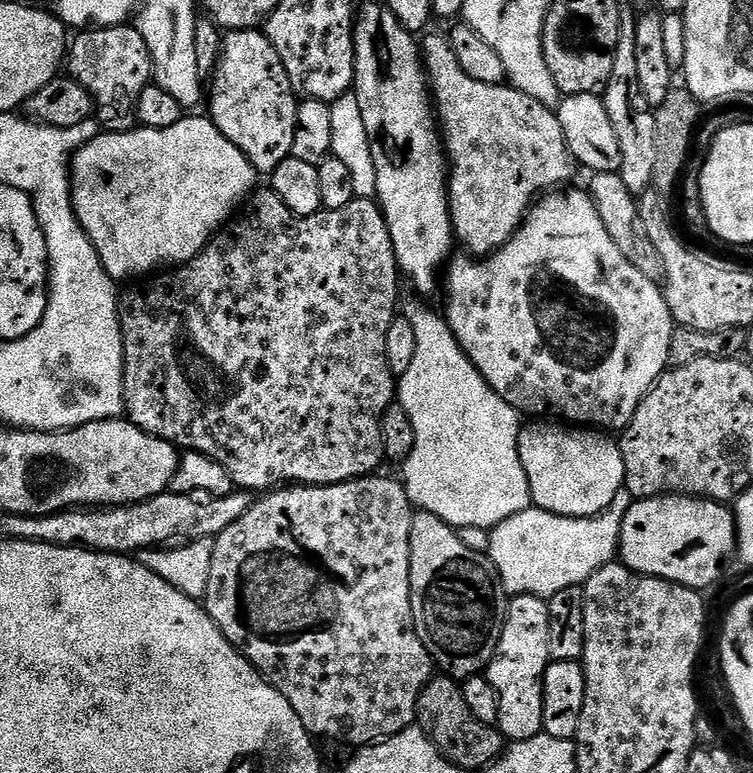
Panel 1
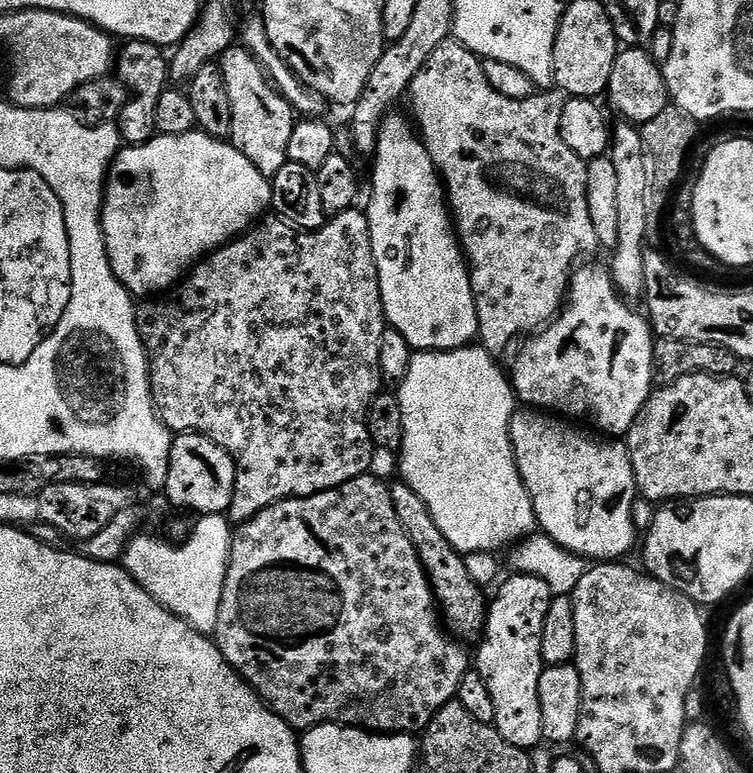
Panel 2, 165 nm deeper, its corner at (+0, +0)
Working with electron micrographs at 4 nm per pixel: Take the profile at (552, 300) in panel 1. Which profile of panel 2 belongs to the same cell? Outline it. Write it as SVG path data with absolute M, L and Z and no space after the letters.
M587 264L573 271L560 315L539 334L533 335L525 343L529 344L517 354L512 372L510 368L510 379L521 405L579 422L609 437L620 438L634 426L638 414L654 391L654 333L651 323L641 313L640 317L628 305L631 303L617 292L611 271L605 265L603 268L600 264Z

